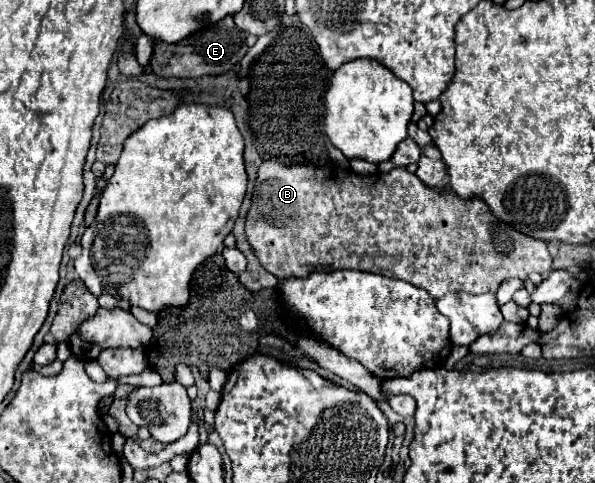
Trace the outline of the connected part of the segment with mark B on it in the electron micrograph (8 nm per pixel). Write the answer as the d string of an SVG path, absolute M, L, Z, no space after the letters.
M262 162L252 206L246 214L246 236L258 262L280 280L292 276L306 278L316 270L366 270L406 280L424 288L436 300L448 292L496 292L506 278L526 280L532 272L544 276L552 270L546 242L528 238L500 222L478 198L462 200L454 192L442 194L424 186L418 176L410 174L406 168L394 168L388 174L360 176L336 164L282 166Z

